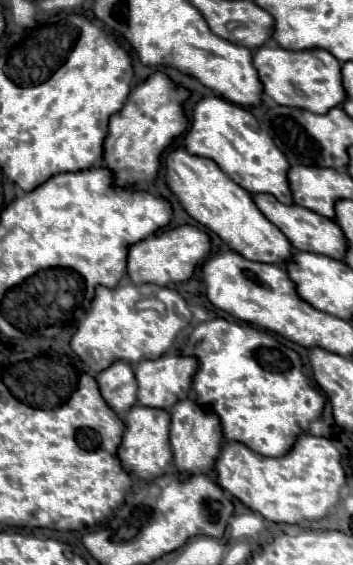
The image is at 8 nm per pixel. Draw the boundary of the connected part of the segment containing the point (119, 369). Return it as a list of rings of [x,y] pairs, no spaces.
[[[114,361],[110,367],[96,375],[104,401],[116,411],[124,413],[136,403],[138,383],[132,367],[126,361]]]

